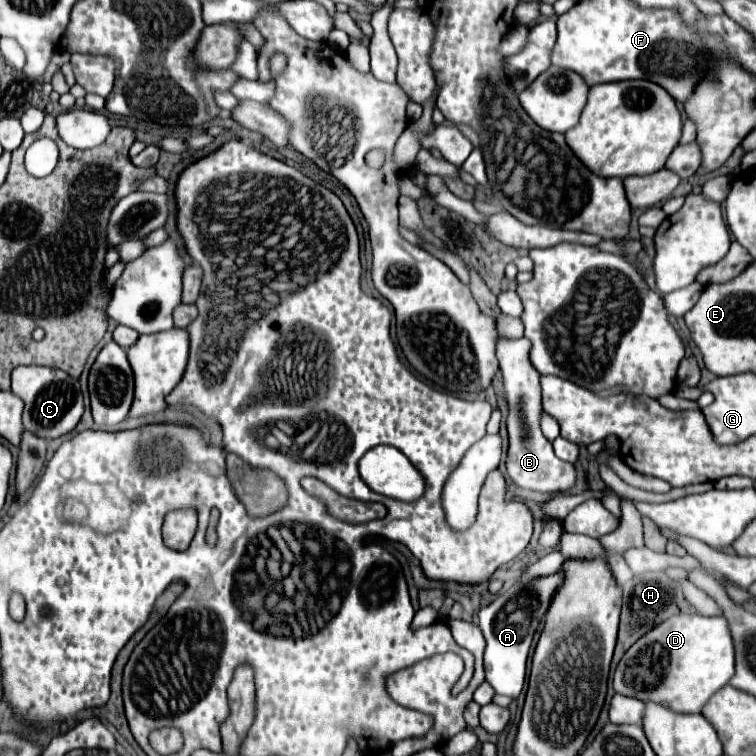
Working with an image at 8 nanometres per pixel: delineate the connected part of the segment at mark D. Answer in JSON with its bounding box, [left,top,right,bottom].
[614,616,734,714]

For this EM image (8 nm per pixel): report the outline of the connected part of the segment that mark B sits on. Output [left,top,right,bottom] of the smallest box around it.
[496,336,576,492]

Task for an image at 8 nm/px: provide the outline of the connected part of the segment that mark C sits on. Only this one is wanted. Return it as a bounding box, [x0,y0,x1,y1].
[10,366,84,440]

